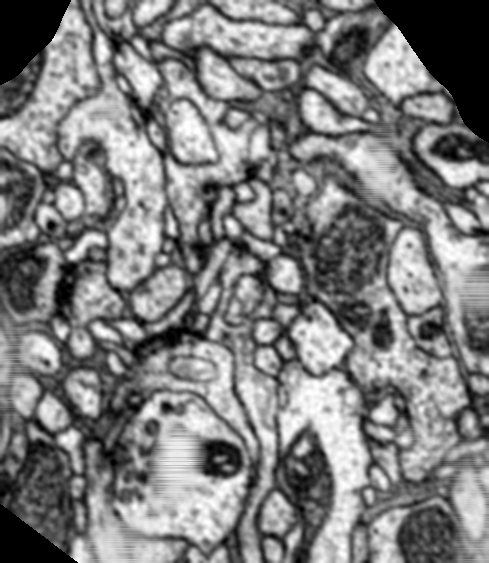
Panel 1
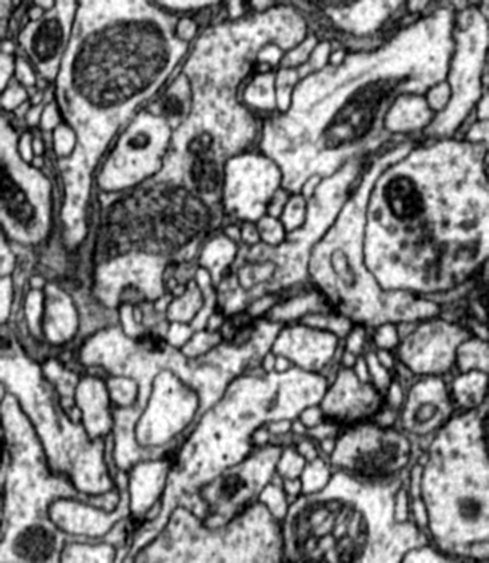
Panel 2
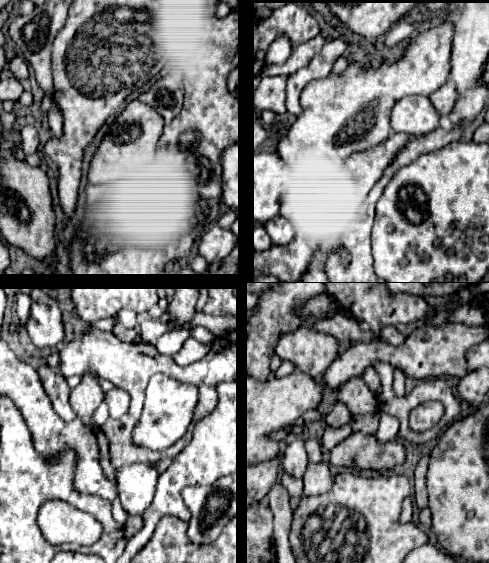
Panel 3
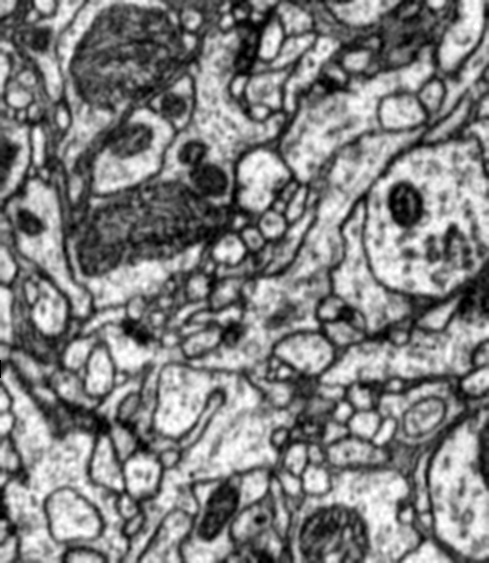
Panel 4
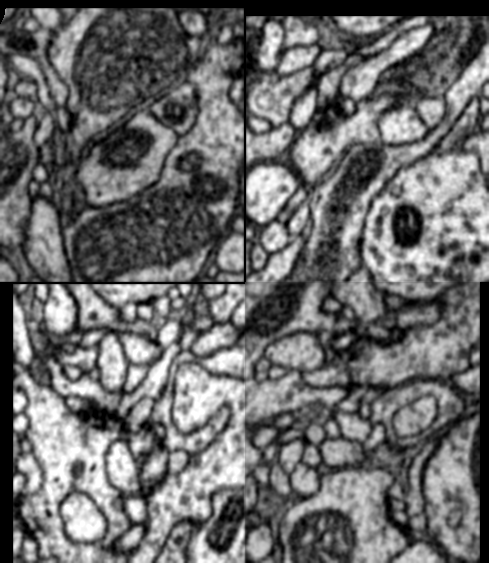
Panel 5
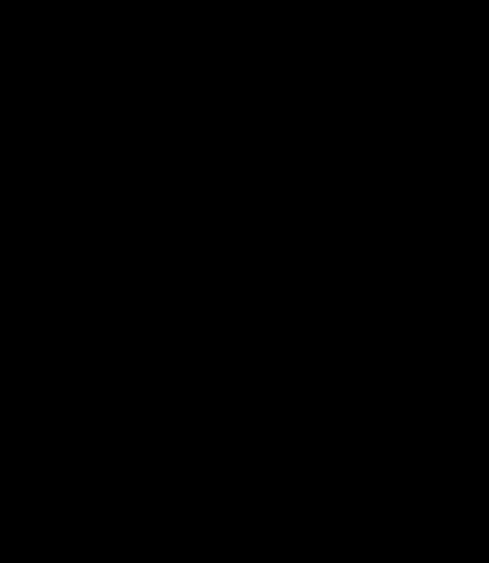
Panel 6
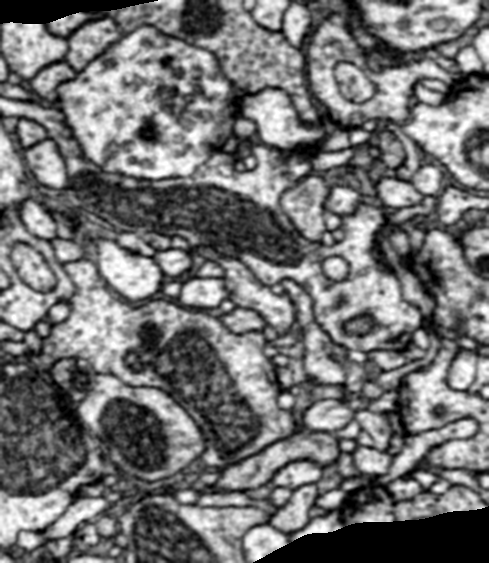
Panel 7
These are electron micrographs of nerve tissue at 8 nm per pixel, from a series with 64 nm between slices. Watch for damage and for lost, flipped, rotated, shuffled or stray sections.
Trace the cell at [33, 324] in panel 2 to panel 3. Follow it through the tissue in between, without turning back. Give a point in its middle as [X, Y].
[23, 301]

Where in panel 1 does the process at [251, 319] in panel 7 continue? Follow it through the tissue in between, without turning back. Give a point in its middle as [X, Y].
[254, 217]

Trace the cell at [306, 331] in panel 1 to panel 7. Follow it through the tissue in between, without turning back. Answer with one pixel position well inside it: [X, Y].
[135, 276]

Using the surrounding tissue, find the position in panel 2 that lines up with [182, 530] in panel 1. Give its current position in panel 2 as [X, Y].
[480, 181]

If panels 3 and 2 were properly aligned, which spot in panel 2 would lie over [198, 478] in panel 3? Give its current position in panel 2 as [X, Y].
[207, 471]

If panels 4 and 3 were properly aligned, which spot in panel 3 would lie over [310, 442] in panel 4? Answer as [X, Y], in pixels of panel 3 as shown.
[312, 443]

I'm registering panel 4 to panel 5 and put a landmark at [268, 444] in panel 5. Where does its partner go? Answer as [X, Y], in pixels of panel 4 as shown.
[277, 445]

